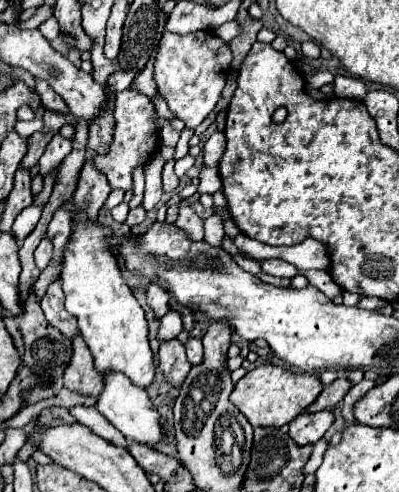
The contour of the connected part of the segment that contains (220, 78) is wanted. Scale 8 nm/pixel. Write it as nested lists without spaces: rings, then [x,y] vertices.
[[[170,31],[164,33],[154,63],[154,77],[158,83],[158,93],[166,99],[170,111],[182,119],[188,129],[196,129],[218,103],[230,61],[232,53],[228,49],[228,43],[216,35],[212,37],[208,31],[194,31],[188,35]]]

